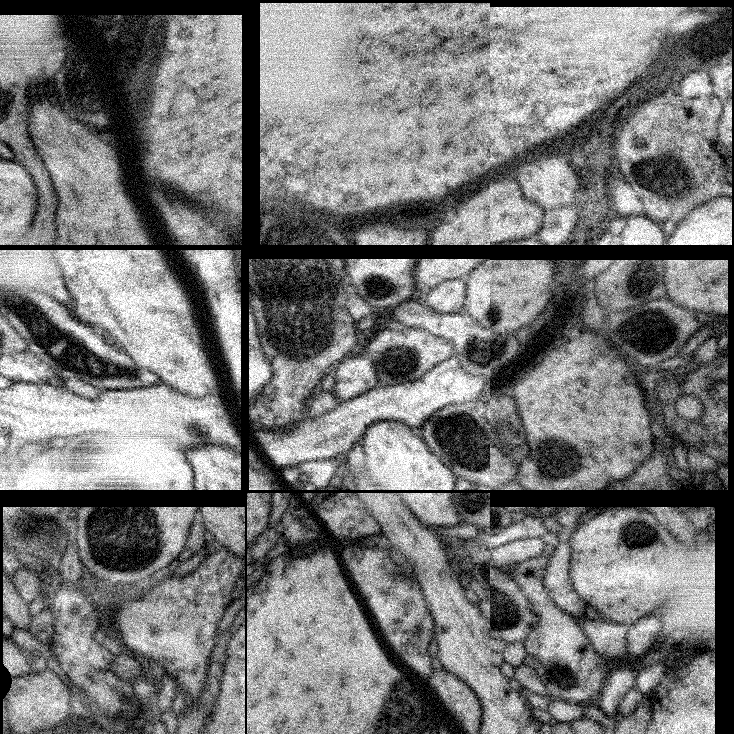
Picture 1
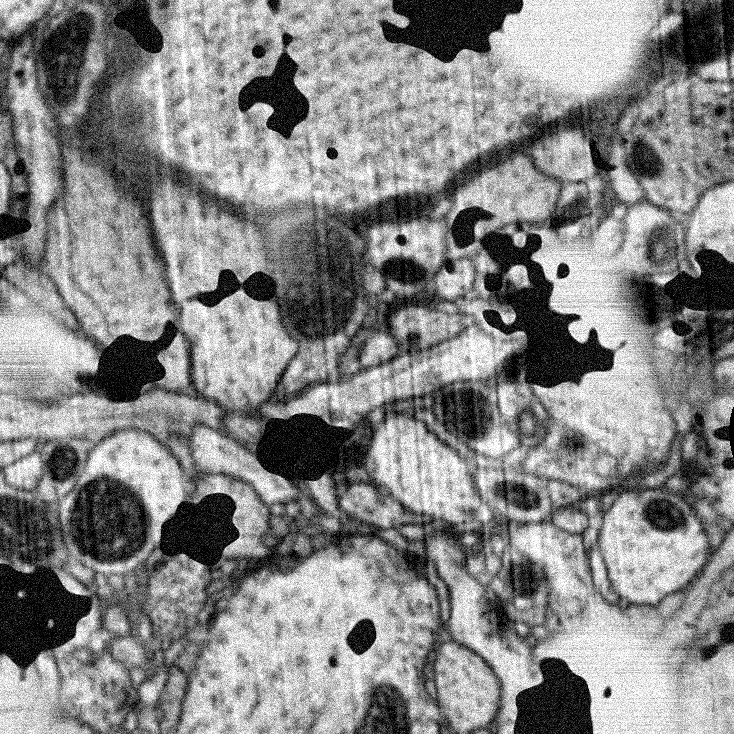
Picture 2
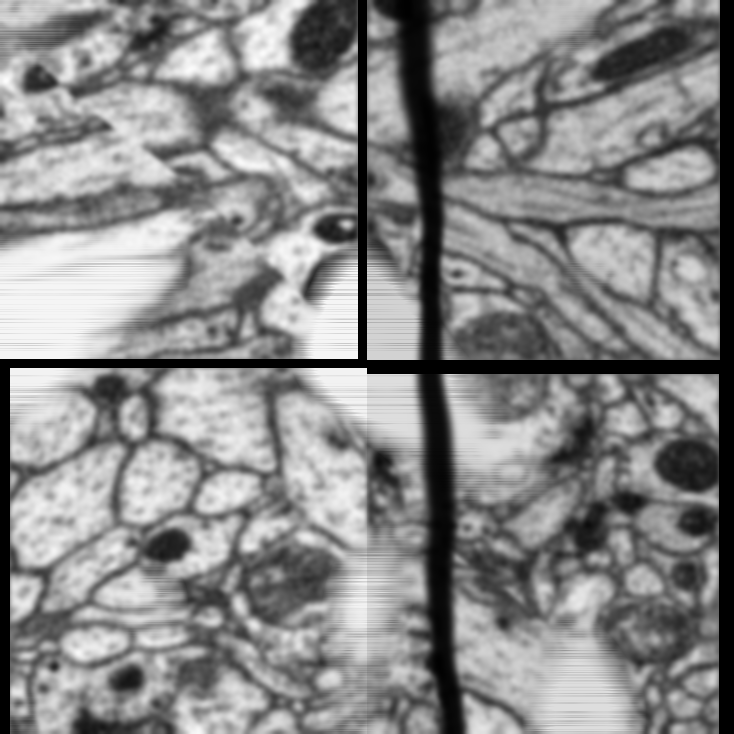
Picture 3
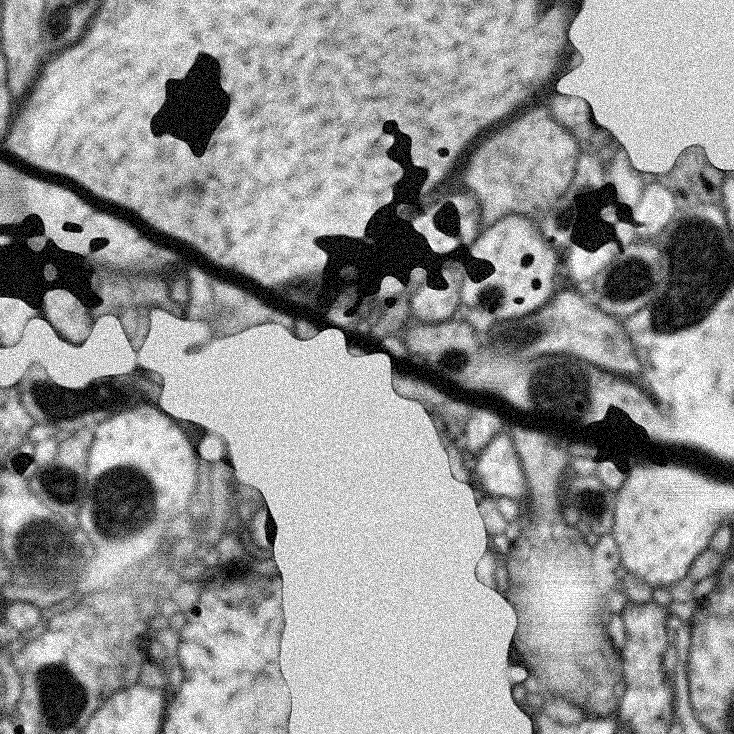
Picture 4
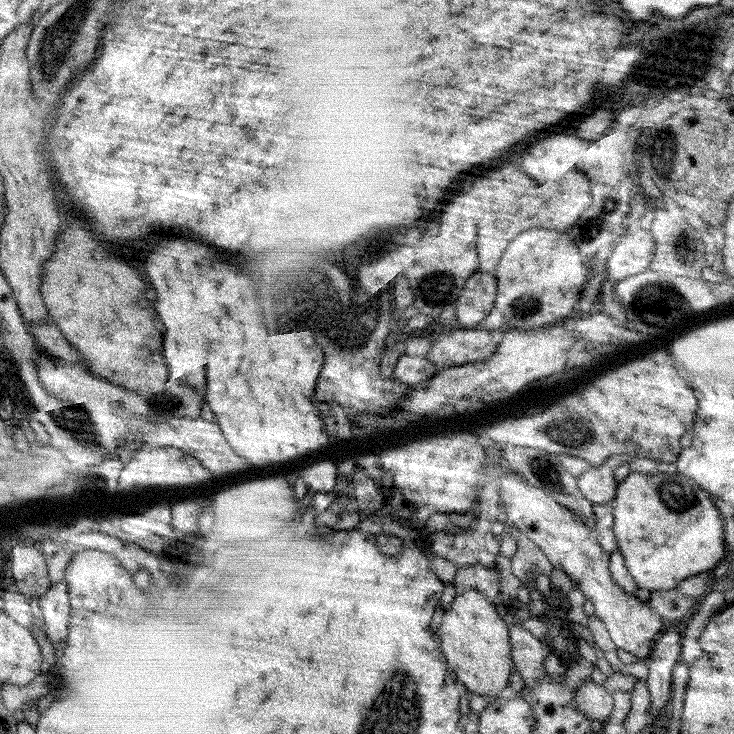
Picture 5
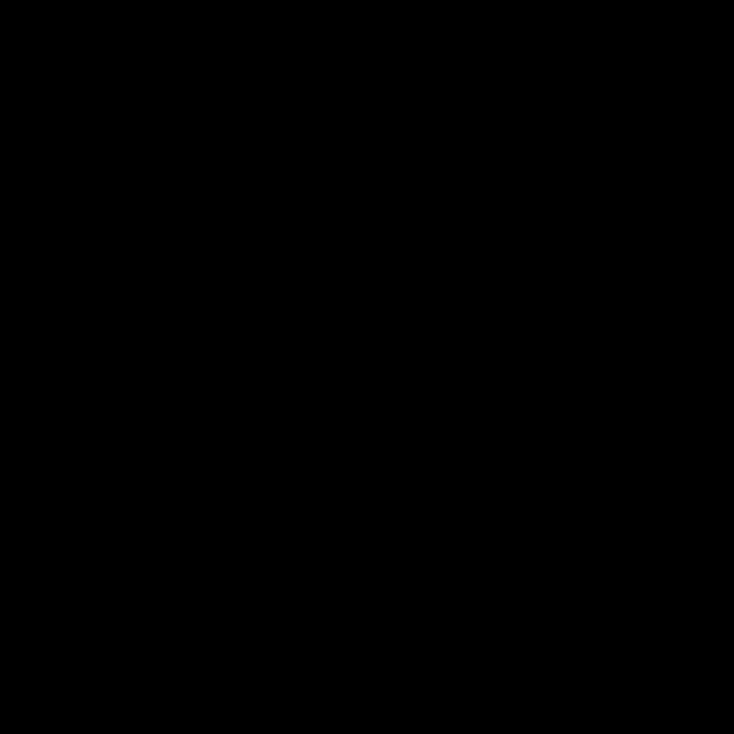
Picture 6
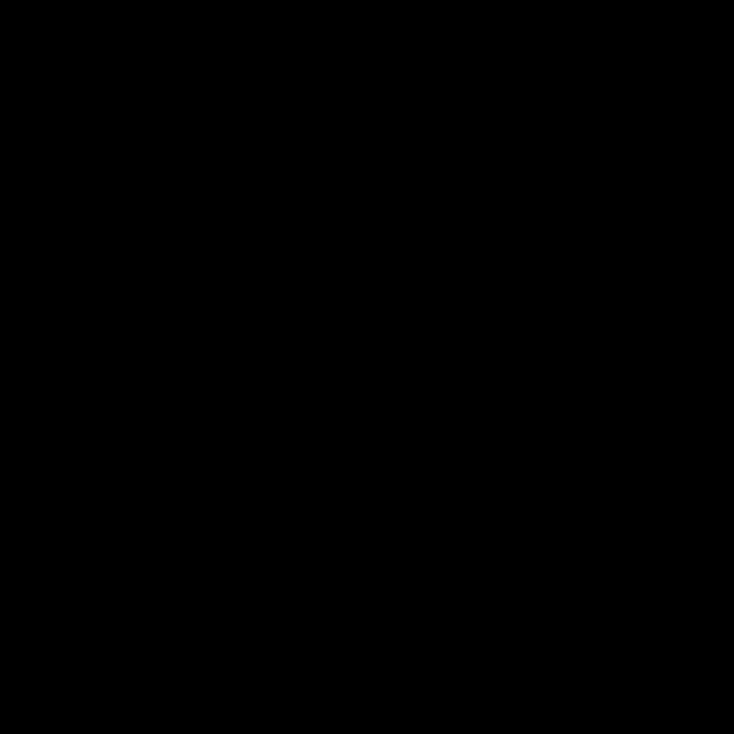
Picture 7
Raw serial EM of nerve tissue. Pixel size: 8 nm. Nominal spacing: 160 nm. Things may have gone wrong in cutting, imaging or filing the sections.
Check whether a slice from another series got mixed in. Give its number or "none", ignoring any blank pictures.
3

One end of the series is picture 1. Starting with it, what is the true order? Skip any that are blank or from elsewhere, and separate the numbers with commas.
1, 2, 5, 4

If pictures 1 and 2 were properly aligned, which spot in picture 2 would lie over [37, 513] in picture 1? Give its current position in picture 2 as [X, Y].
[16, 505]

